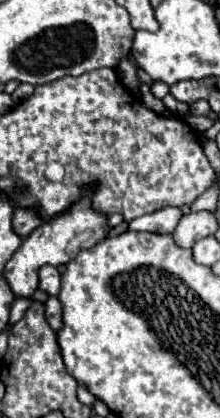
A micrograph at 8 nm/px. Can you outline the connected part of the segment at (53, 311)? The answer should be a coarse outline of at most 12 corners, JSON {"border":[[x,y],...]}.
{"border":[[51,296],[45,302],[45,318],[59,332],[63,326],[63,306]]}

